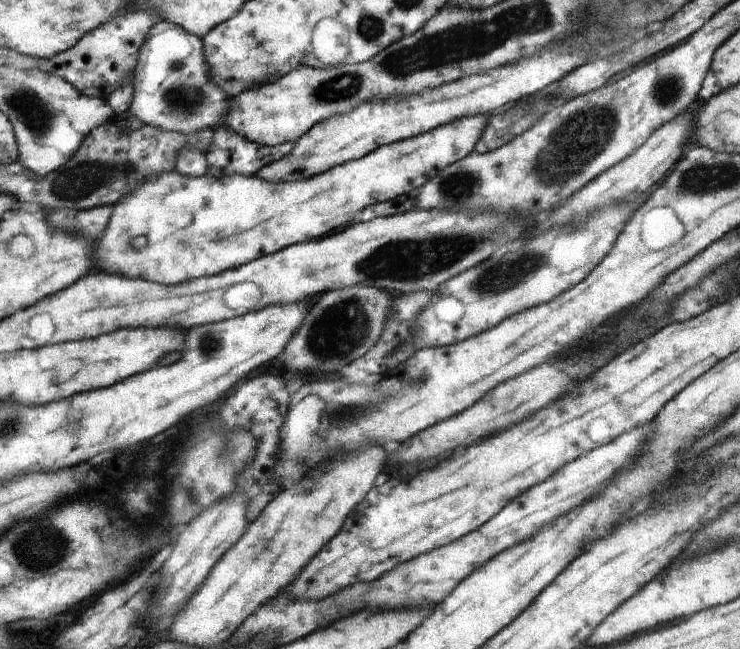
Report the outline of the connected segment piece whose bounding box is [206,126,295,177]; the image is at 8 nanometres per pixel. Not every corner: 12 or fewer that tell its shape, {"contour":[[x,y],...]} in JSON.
{"contour":[[214,129],[208,174],[254,177],[284,158],[295,142],[276,146]]}

